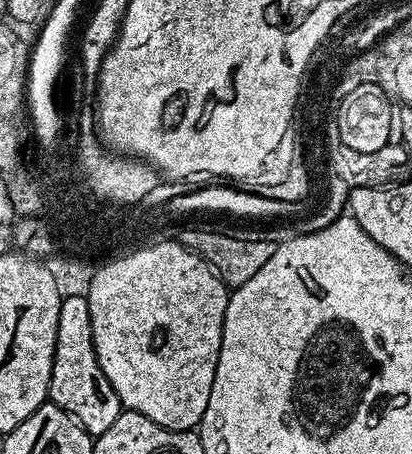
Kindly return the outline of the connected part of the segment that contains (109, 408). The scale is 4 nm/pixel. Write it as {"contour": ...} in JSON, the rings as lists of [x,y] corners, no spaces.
{"contour":[[[84,296],[62,300],[60,323],[56,323],[56,351],[52,359],[48,401],[72,415],[72,419],[80,422],[93,438],[104,435],[124,412],[121,399],[112,391],[112,383],[108,383],[104,371],[100,371],[96,347],[92,343],[92,311],[88,311]]]}

